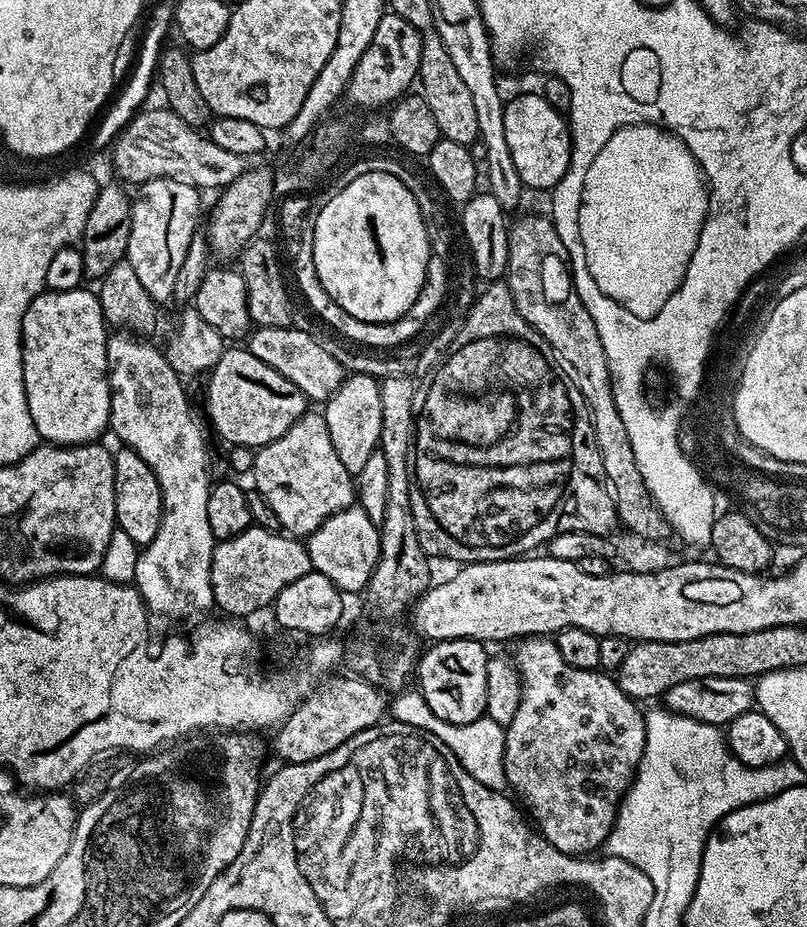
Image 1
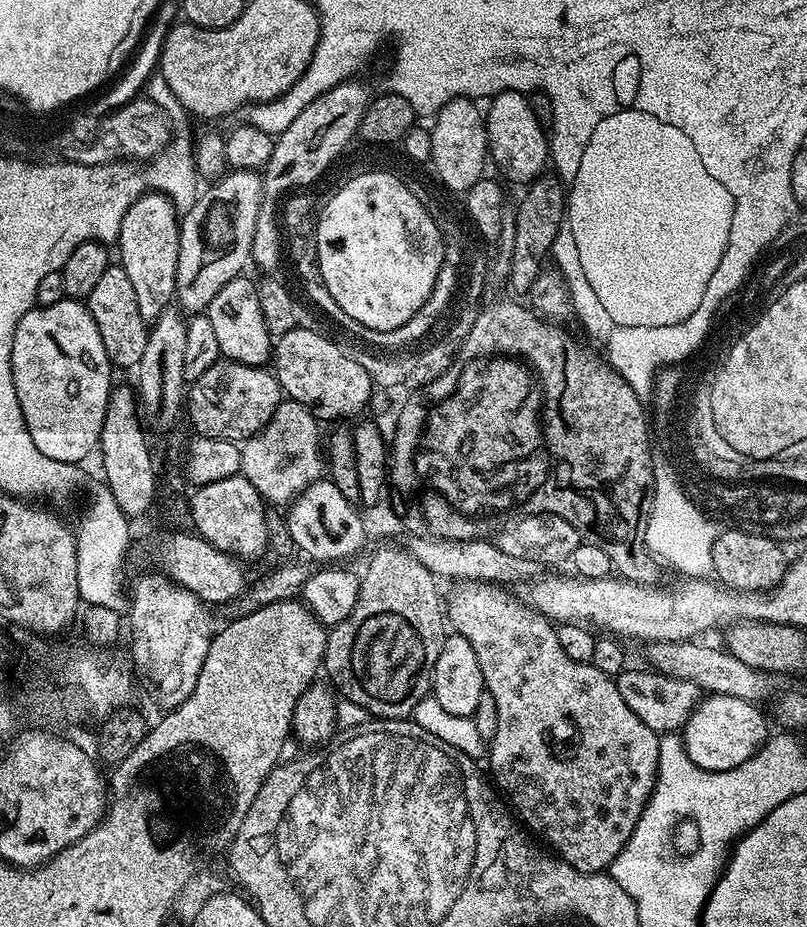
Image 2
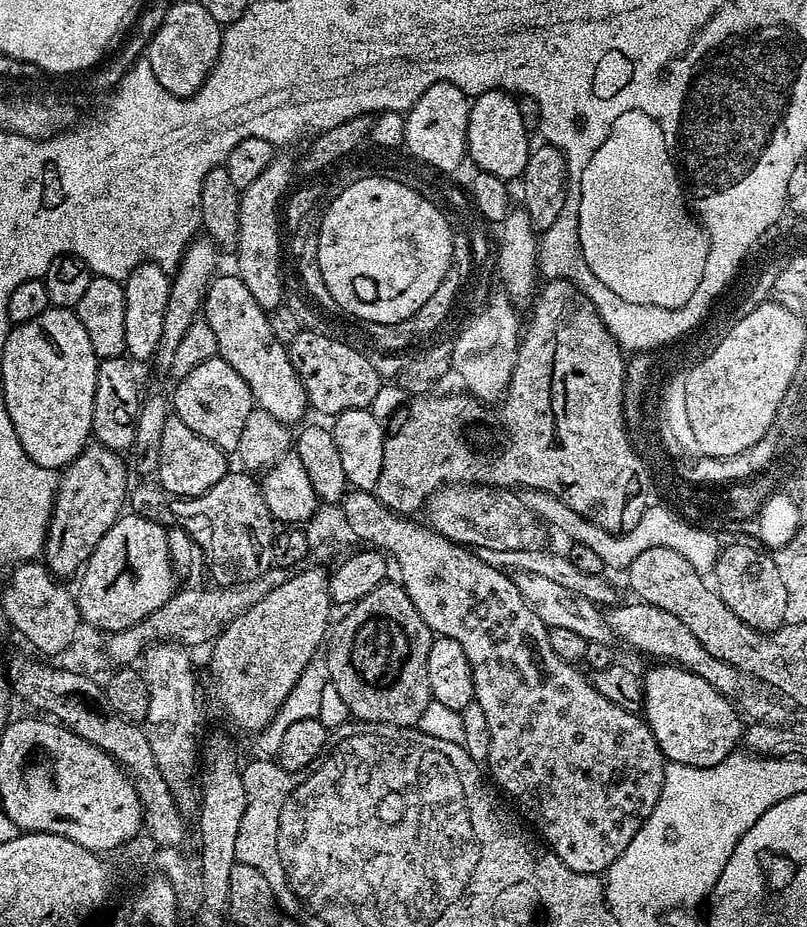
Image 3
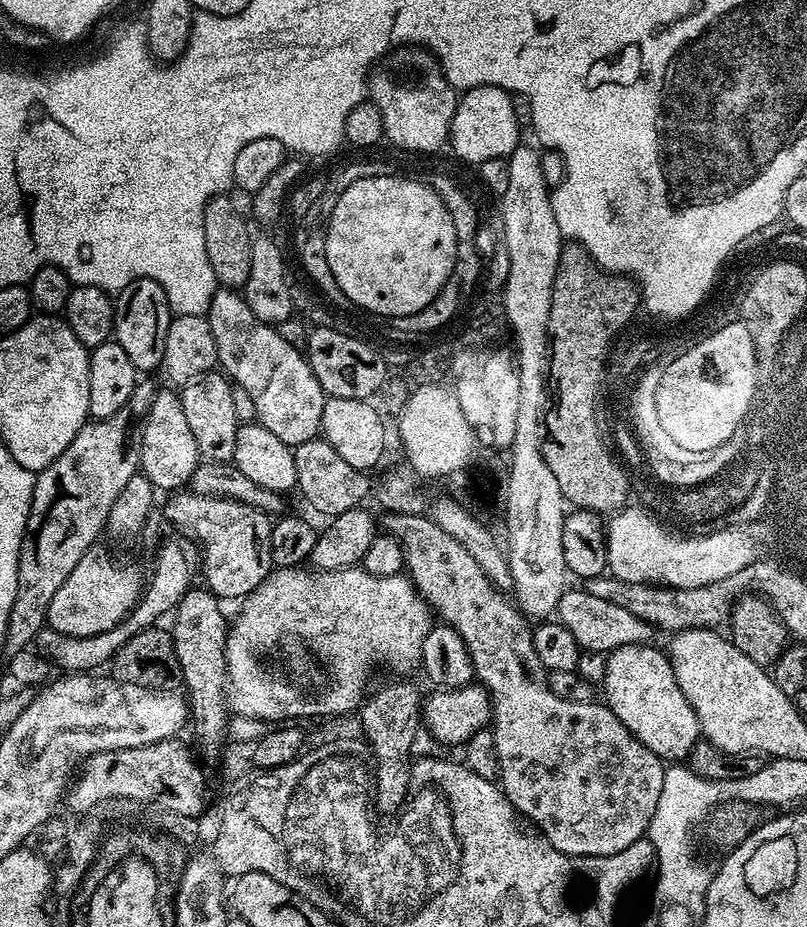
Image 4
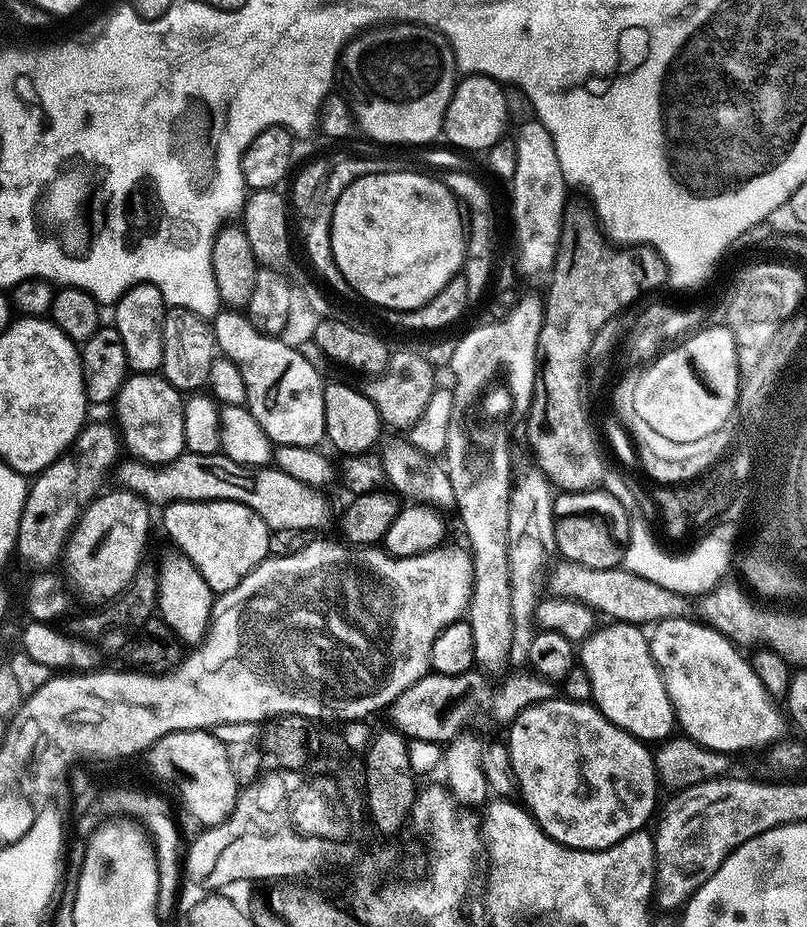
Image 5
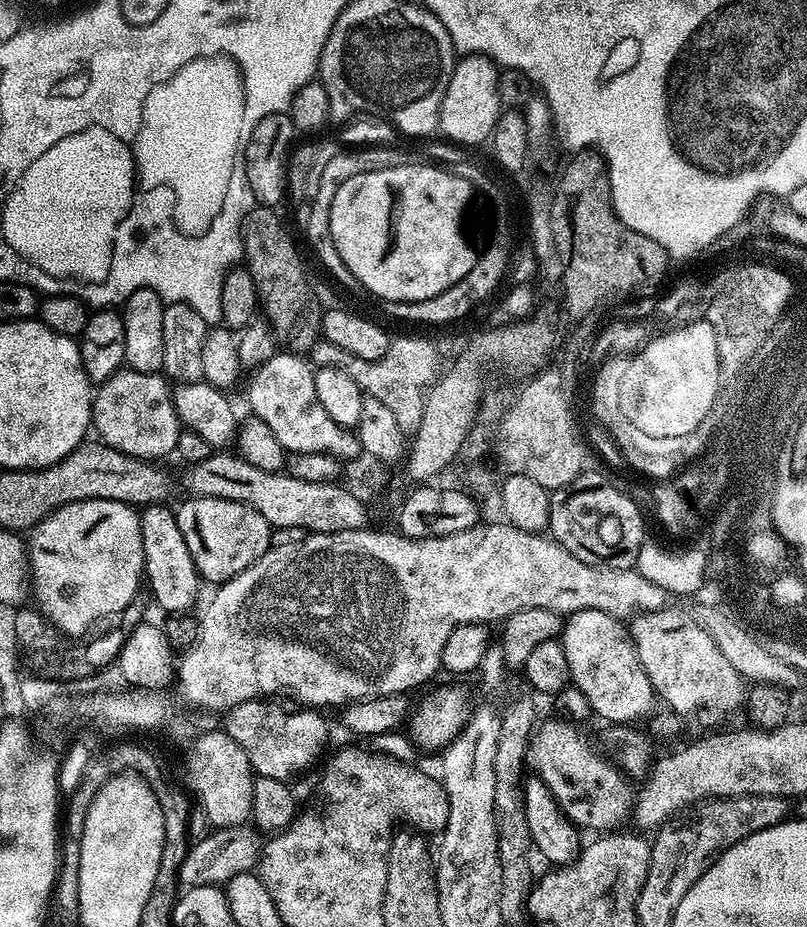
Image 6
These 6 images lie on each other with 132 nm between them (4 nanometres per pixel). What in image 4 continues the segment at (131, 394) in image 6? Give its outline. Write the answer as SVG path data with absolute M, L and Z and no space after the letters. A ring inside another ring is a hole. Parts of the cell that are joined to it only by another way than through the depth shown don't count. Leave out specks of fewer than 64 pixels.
M157 391L154 406L150 406L144 420L140 439L139 471L150 478L153 488L164 494L183 489L191 481L194 470L202 463L198 442L194 442L194 434L186 423L186 414L182 414L180 397L175 391L172 392Z

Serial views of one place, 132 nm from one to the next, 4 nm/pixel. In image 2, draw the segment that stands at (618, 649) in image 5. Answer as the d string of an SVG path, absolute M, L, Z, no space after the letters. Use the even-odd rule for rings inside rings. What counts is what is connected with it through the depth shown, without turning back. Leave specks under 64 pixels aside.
M705 695L682 729L684 749L690 762L702 770L721 772L734 770L756 755L770 735L767 718L756 708L759 707L751 700Z

